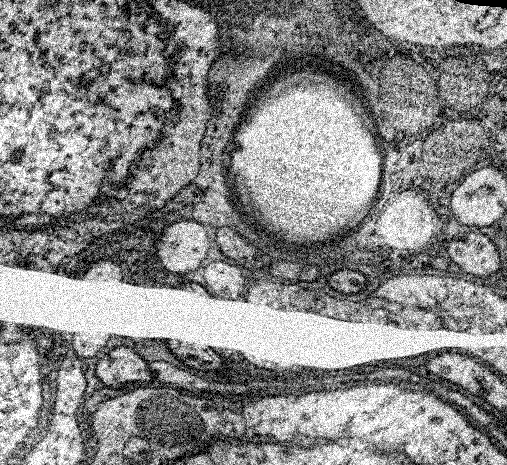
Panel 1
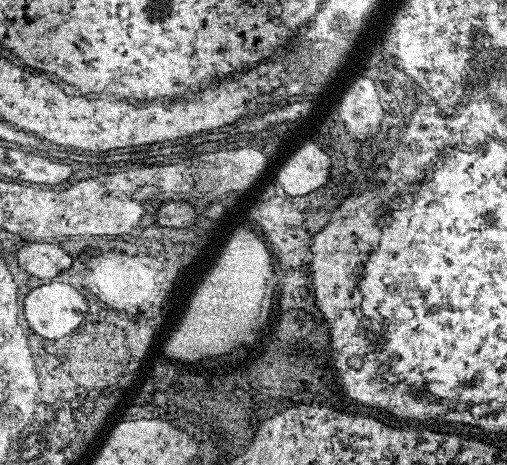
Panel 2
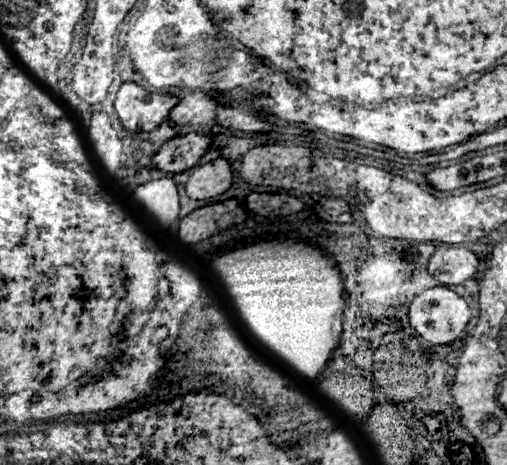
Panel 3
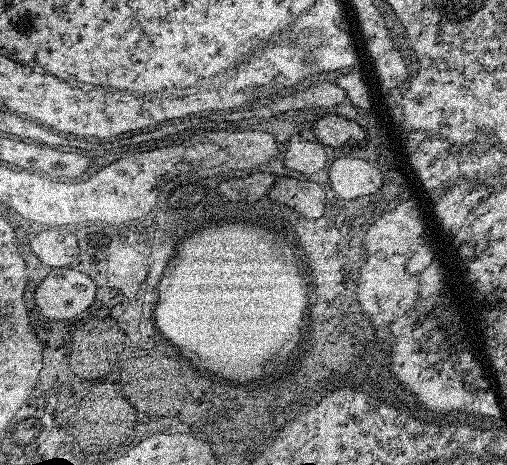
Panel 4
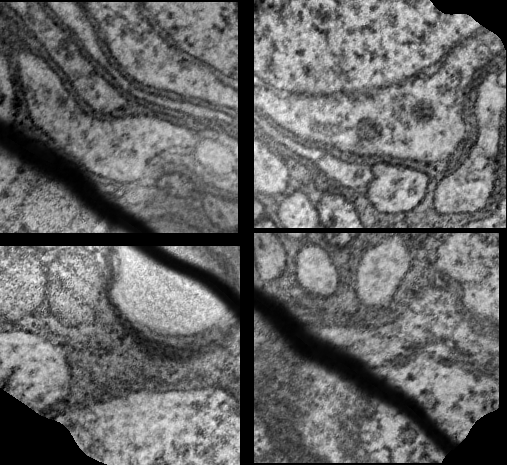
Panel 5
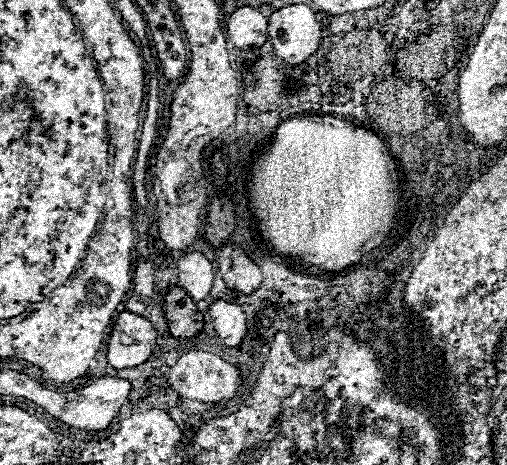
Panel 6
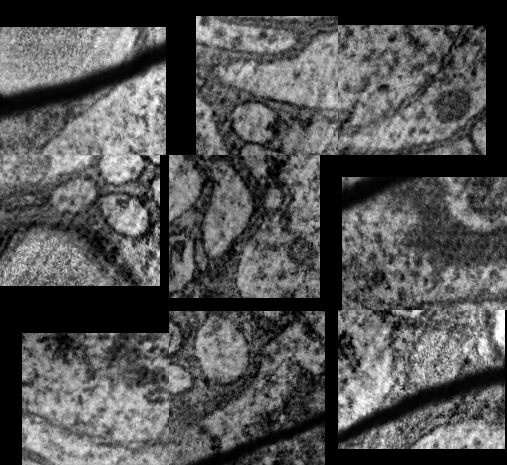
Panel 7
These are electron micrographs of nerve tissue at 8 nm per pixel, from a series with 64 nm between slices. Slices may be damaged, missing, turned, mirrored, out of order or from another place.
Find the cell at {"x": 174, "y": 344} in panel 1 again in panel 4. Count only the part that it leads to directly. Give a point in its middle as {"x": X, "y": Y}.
{"x": 335, "y": 132}

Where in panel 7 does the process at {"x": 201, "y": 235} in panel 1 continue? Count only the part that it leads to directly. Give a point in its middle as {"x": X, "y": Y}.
{"x": 171, "y": 379}

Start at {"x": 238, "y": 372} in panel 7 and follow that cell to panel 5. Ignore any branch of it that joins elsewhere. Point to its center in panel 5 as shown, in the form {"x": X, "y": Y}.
{"x": 384, "y": 268}

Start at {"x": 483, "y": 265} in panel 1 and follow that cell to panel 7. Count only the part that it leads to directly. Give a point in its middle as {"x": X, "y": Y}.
{"x": 252, "y": 123}

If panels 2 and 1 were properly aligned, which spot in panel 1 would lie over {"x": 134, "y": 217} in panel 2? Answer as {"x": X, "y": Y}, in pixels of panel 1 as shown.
{"x": 380, "y": 282}

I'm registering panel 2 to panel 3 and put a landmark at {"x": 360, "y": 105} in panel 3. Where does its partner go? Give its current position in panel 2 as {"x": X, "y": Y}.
{"x": 153, "y": 109}

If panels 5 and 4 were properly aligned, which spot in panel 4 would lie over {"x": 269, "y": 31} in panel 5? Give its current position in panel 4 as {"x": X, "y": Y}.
{"x": 169, "y": 46}

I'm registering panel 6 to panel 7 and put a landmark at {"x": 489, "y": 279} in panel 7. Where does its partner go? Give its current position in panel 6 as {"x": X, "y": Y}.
{"x": 468, "y": 447}

